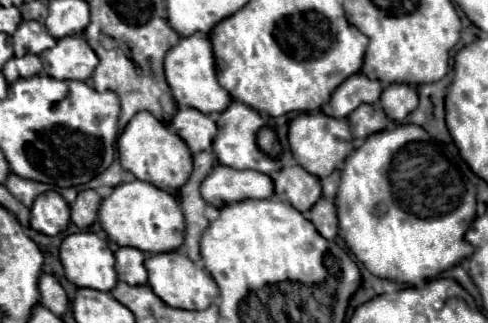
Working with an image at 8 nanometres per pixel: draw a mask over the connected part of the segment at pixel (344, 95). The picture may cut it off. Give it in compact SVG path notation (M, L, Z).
M355 73L353 77L347 77L331 97L333 117L345 119L353 109L357 109L361 103L377 103L381 95L381 83L365 77L363 73Z

